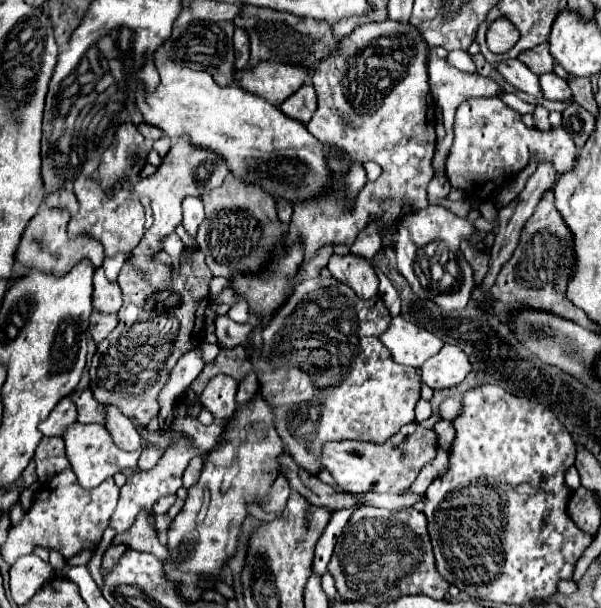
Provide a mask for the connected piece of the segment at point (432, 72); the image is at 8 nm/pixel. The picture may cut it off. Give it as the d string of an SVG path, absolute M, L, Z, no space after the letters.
M430 47L428 49L428 61L426 61L426 67L428 67L428 83L430 83L430 91L432 91L432 97L436 99L436 103L442 107L444 111L444 129L446 129L446 135L443 139L438 140L436 144L435 154L432 160L432 167L435 174L442 172L445 169L446 159L453 143L453 124L454 124L454 111L460 103L464 103L466 99L472 99L472 97L494 97L498 95L502 89L496 85L496 81L488 79L488 77L480 77L476 73L462 73L454 67L450 67L444 59L440 59L436 55L436 51Z

